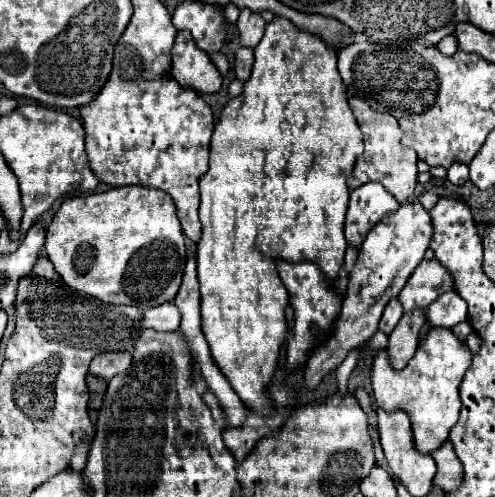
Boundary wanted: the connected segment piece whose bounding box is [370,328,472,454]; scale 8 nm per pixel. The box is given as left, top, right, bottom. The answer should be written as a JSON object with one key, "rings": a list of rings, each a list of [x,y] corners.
{"rings":[[[430,328],[404,370],[394,370],[390,366],[386,350],[376,352],[370,370],[376,404],[388,414],[396,410],[408,414],[414,434],[414,446],[420,454],[430,454],[448,440],[450,430],[460,416],[458,386],[470,364],[472,352],[450,328]]]}

